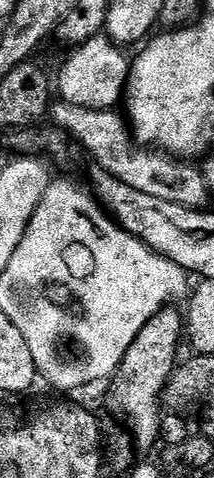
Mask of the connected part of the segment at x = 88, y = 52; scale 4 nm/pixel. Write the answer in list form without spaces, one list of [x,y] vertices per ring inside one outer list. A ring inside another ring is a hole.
[[[107,34],[94,37],[75,48],[72,55],[60,67],[58,95],[70,105],[78,105],[91,111],[110,111],[121,102],[125,87],[128,86],[129,56],[124,56],[119,46]]]

